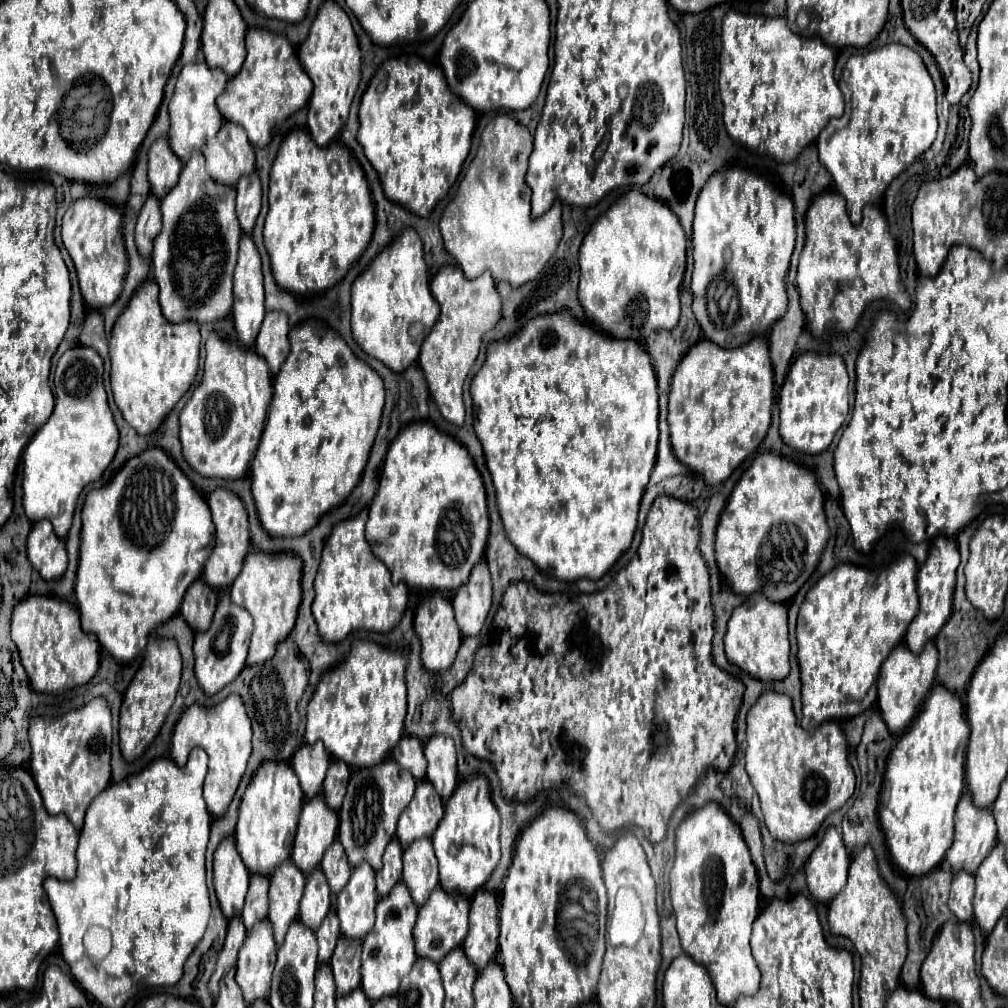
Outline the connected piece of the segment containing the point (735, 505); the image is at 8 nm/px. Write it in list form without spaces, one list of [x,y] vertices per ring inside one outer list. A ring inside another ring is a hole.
[[[765,452],[743,472],[721,512],[715,558],[733,592],[743,596],[759,592],[773,602],[787,602],[813,574],[827,538],[829,526],[817,476],[779,454]]]

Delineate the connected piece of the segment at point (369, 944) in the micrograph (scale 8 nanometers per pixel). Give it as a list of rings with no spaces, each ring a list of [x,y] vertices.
[[[397,882],[395,888],[379,898],[375,908],[375,926],[363,938],[363,960],[361,960],[361,988],[371,1002],[377,1002],[381,996],[393,996],[399,990],[401,980],[411,972],[417,954],[413,940],[413,924],[417,918],[417,904],[409,896],[409,888],[405,882]]]

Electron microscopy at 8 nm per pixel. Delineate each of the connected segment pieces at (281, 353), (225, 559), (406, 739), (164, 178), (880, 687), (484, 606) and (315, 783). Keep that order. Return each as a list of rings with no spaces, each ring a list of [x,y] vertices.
[[[271,310],[265,314],[265,320],[261,324],[261,330],[255,342],[255,350],[267,360],[269,370],[273,374],[279,372],[281,364],[285,362],[285,356],[289,354],[287,332],[289,332],[289,318],[285,312]]]
[[[215,488],[207,496],[207,502],[209,502],[209,508],[211,508],[211,514],[213,514],[213,524],[215,524],[215,548],[209,556],[209,560],[205,562],[203,578],[211,588],[223,590],[223,588],[229,588],[233,584],[233,580],[239,576],[243,558],[247,556],[247,552],[251,548],[249,520],[247,520],[247,510],[245,510],[241,498],[231,490]]]
[[[403,736],[397,748],[393,748],[393,758],[403,770],[411,772],[417,780],[425,778],[427,764],[423,756],[423,740],[419,740],[417,736]]]
[[[167,136],[157,138],[149,148],[149,184],[151,192],[159,196],[159,200],[177,184],[181,166],[183,164],[177,160]]]
[[[927,642],[921,654],[913,654],[909,652],[909,648],[905,648],[905,644],[899,644],[881,664],[881,672],[877,678],[877,702],[881,716],[893,734],[901,734],[905,732],[905,728],[909,728],[913,716],[917,714],[919,704],[933,686],[935,670],[937,670],[937,648],[933,642]]]
[[[485,560],[477,562],[469,580],[451,596],[455,620],[463,636],[477,636],[491,610],[491,576]]]
[[[301,744],[293,754],[293,770],[301,782],[305,798],[313,798],[321,792],[327,766],[331,762],[329,752],[323,744]]]

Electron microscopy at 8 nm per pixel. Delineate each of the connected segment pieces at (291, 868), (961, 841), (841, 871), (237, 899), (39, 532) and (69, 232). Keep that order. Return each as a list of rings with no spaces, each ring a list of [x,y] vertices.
[[[285,860],[279,864],[269,878],[269,920],[275,930],[275,942],[281,946],[285,932],[299,916],[299,900],[305,886],[305,874],[291,862]]]
[[[969,792],[963,794],[955,812],[955,840],[953,848],[947,854],[947,864],[951,864],[953,870],[975,872],[995,844],[997,844],[997,826],[991,808],[979,808],[973,802],[973,794]]]
[[[829,826],[821,844],[809,856],[805,864],[807,886],[811,894],[821,902],[831,902],[837,892],[847,884],[847,870],[849,870],[849,852],[841,834],[835,826]]]
[[[233,836],[225,838],[215,850],[213,880],[215,880],[217,900],[221,904],[225,918],[241,914],[249,884],[249,870],[245,868],[241,854],[235,848]]]
[[[39,520],[33,524],[29,542],[27,542],[27,556],[33,568],[45,578],[61,578],[67,570],[67,552],[65,542],[55,536],[49,520]]]
[[[79,198],[67,208],[63,216],[61,238],[75,264],[85,304],[97,310],[113,306],[127,272],[127,252],[121,234],[121,212],[103,200]]]

